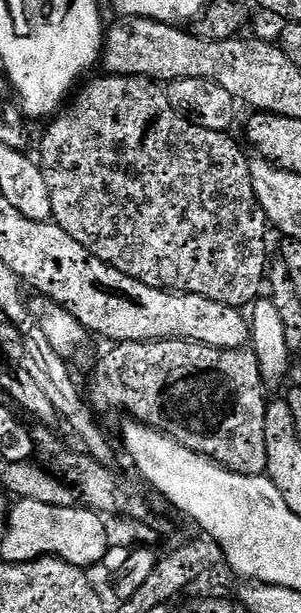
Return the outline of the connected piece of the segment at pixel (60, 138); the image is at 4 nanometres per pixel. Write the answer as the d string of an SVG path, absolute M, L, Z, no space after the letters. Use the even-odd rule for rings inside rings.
M99 75L80 94L75 94L76 102L69 104L51 122L52 126L44 133L40 141L40 157L38 164L44 173L50 193L51 220L70 239L78 239L86 251L90 251L107 265L118 271L146 283L151 289L167 289L170 293L193 293L206 299L214 299L214 303L226 303L230 307L243 310L251 306L261 296L260 288L266 285L266 274L270 264L268 245L264 240L270 234L268 217L262 211L258 199L254 195L254 183L248 166L250 157L227 132L210 131L206 127L198 127L190 119L186 119L170 103L167 92L149 77L114 77Z

